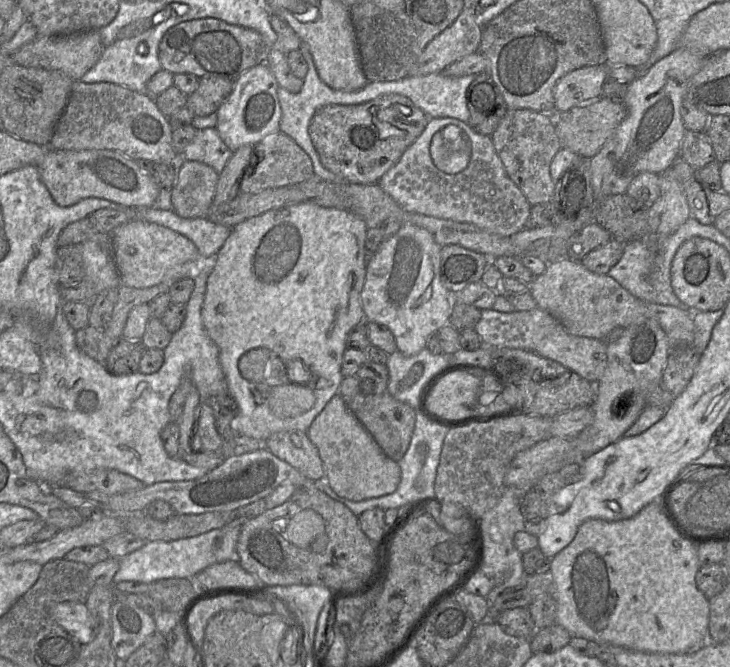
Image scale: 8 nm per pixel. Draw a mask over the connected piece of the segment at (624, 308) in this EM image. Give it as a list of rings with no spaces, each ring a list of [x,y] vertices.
[[[562,258],[556,262],[552,262],[552,263],[548,263],[547,265],[547,268],[545,270],[545,272],[543,274],[541,274],[540,276],[536,277],[533,282],[529,285],[529,292],[530,294],[532,295],[532,297],[534,298],[534,300],[536,301],[537,303],[537,306],[539,308],[541,308],[542,310],[545,310],[546,312],[548,312],[549,314],[551,314],[554,318],[556,318],[560,324],[564,327],[564,329],[567,331],[568,334],[570,335],[574,335],[574,336],[580,336],[580,337],[587,337],[587,338],[593,338],[593,339],[598,339],[598,340],[606,340],[608,334],[614,330],[615,328],[617,327],[621,327],[623,329],[627,328],[628,326],[630,326],[631,324],[635,323],[635,322],[641,322],[642,320],[645,320],[645,319],[655,319],[659,325],[662,327],[662,329],[665,331],[665,332],[668,332],[674,328],[680,328],[680,329],[683,329],[683,330],[686,330],[686,331],[690,331],[690,332],[694,332],[694,323],[693,323],[693,316],[692,316],[692,311],[699,311],[699,310],[689,310],[689,311],[685,311],[685,310],[682,310],[682,309],[679,309],[677,307],[673,307],[673,306],[668,306],[668,305],[661,305],[661,304],[656,304],[656,303],[648,303],[648,302],[645,302],[645,301],[642,301],[636,297],[634,297],[631,293],[629,293],[626,289],[624,289],[621,285],[619,285],[617,283],[617,281],[615,281],[613,278],[611,278],[610,276],[608,276],[608,274],[606,275],[599,275],[599,274],[595,274],[595,273],[592,273],[591,271],[589,271],[584,265],[581,264],[580,261],[575,261],[575,260],[572,260],[572,259],[569,259],[569,258]]]

